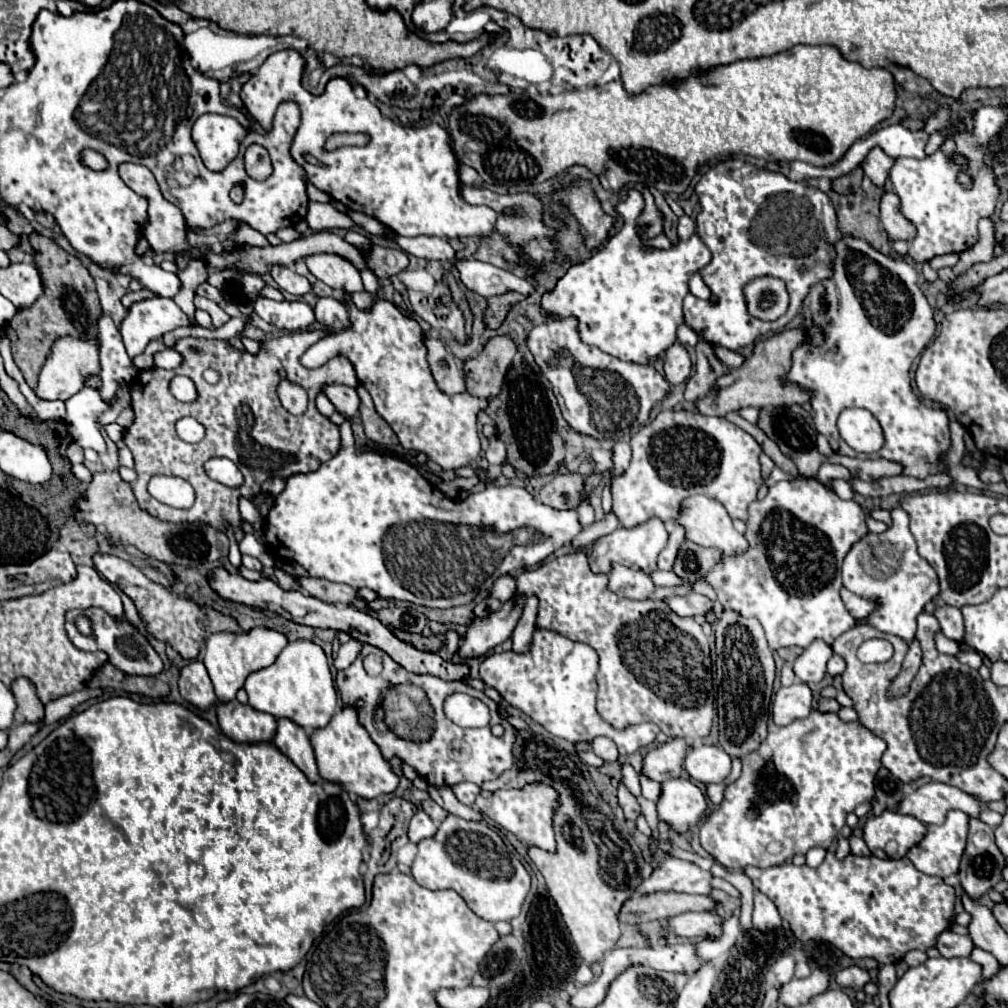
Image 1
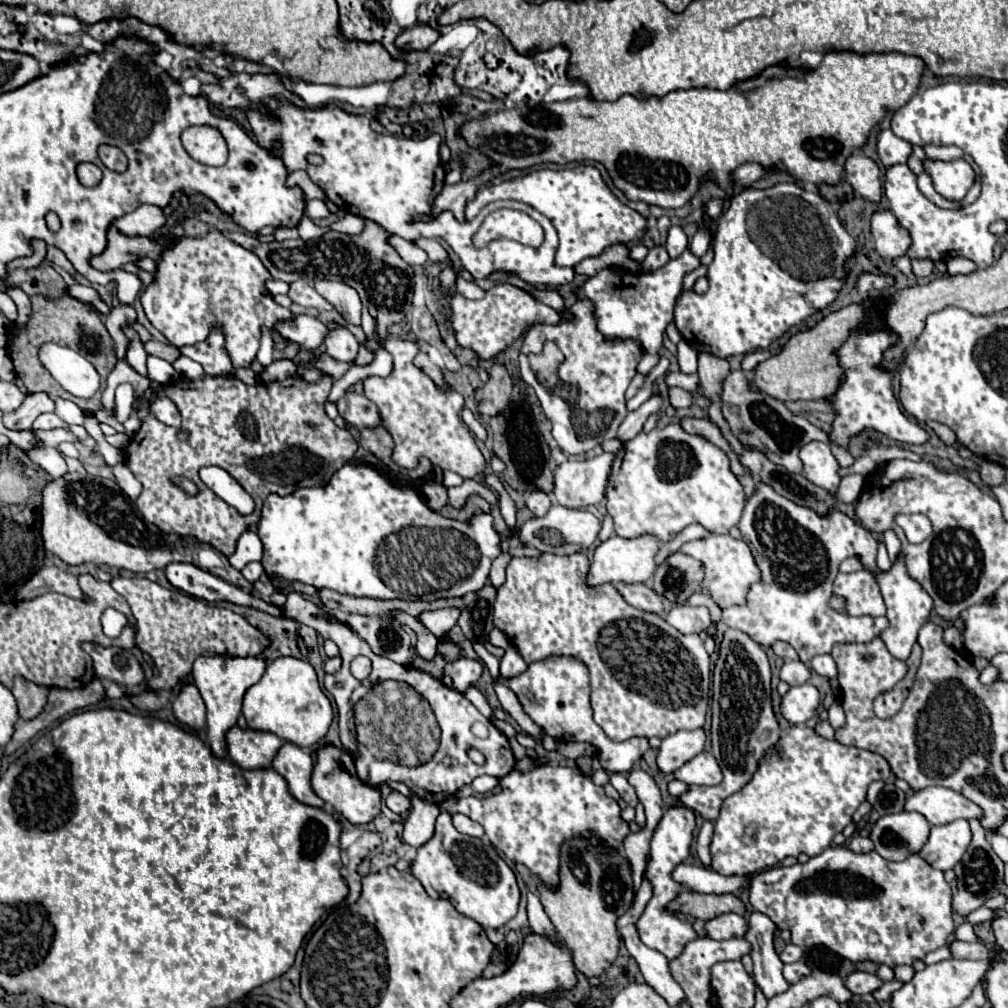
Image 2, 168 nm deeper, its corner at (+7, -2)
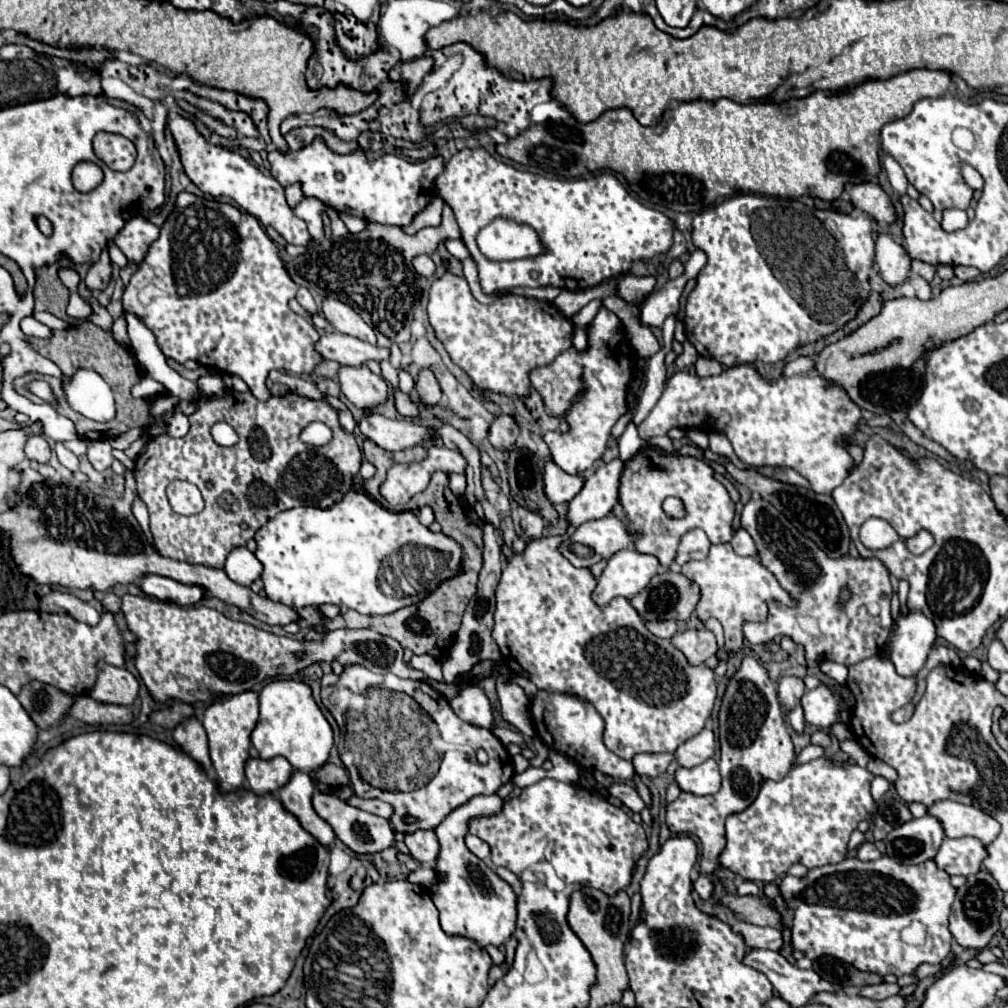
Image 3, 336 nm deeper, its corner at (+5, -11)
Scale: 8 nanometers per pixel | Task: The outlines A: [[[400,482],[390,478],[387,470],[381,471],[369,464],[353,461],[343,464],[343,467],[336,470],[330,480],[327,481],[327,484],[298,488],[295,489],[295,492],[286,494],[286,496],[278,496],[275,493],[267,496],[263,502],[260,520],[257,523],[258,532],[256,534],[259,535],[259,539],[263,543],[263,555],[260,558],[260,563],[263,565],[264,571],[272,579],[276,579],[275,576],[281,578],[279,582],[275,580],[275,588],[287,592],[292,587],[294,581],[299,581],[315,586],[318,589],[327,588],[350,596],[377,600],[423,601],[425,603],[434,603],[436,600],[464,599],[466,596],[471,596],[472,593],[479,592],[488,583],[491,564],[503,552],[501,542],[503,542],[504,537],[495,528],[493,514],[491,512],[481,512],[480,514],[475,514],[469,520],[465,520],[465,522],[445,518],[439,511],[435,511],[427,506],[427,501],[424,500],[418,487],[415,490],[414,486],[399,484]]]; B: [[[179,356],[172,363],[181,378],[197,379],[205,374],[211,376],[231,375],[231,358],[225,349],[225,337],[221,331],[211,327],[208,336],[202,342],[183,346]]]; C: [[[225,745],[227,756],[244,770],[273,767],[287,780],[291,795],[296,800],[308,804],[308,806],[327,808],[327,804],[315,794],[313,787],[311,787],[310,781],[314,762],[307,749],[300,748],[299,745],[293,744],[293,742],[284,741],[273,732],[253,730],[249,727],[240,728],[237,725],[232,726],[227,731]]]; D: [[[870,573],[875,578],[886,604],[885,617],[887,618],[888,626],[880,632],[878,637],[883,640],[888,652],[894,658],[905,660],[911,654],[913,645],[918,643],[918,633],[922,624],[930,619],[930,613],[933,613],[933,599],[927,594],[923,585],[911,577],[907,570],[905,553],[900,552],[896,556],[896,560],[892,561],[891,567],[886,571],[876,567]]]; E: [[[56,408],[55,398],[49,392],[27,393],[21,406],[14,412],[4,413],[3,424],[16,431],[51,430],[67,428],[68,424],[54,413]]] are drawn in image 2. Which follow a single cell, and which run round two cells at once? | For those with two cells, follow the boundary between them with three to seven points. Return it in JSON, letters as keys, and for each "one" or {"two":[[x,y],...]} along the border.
{"A":"one","B":{"two":[[182,355],[196,361],[206,373]]},"C":{"two":[[284,741],[271,758],[272,766]]},"D":"one","E":{"two":[[53,412],[44,411],[32,423],[32,429]]}}

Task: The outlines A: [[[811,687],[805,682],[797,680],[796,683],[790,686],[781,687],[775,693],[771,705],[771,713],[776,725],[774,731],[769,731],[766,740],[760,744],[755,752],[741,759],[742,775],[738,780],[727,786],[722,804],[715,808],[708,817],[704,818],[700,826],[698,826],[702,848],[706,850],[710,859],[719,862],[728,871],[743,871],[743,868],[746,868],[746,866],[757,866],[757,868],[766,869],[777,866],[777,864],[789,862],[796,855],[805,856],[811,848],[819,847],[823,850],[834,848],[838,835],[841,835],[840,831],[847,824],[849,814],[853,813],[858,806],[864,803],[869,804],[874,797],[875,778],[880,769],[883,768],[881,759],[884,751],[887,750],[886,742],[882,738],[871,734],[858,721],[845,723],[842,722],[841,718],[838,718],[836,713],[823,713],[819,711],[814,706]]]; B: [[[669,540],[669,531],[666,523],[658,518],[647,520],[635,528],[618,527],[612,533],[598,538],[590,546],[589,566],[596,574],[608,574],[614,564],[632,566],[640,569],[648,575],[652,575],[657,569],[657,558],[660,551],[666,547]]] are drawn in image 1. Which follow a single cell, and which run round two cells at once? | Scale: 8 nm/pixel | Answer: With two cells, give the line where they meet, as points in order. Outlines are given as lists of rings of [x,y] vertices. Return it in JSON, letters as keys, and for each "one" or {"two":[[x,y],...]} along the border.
{"A":{"two":[[815,707],[805,717],[794,719],[786,725],[776,726]]},"B":"one"}

